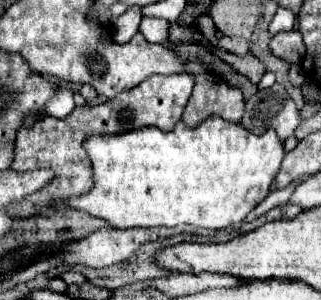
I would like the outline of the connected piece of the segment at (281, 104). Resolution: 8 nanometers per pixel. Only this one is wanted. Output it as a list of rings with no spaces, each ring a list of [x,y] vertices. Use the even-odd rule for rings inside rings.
[[[274,84],[246,100],[240,124],[254,134],[262,134],[272,128],[284,142],[294,136],[294,130],[300,124],[300,112],[286,90],[280,84]]]

